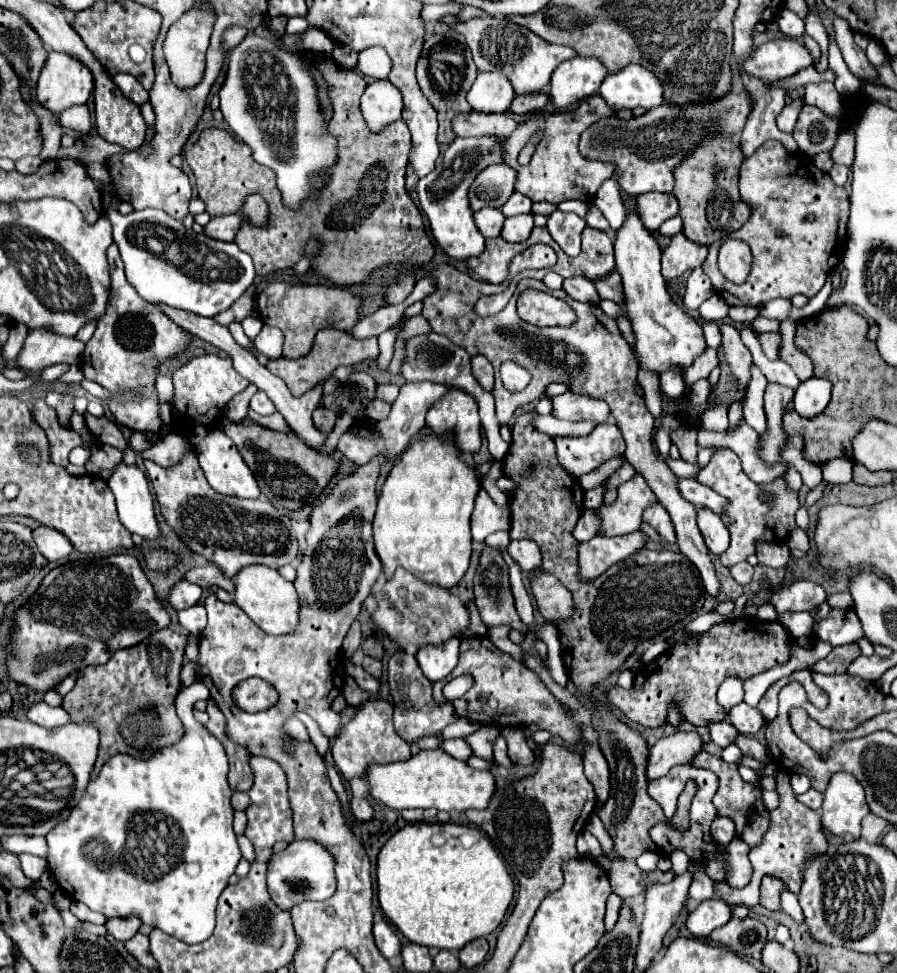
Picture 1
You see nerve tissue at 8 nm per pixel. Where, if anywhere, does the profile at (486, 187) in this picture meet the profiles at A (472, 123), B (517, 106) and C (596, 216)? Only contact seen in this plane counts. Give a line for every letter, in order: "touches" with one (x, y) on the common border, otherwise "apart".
A: apart
B: apart
C: apart

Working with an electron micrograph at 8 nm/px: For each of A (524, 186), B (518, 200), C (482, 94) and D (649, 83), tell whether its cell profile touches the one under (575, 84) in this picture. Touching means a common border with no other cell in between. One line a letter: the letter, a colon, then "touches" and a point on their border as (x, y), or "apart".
A: touches (575, 105)
B: apart
C: apart
D: touches (601, 82)

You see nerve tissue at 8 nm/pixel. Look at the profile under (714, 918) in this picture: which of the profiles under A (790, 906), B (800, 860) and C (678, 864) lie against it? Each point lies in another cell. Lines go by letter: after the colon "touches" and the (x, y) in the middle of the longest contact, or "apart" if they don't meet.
A: apart
B: touches (724, 901)
C: apart

